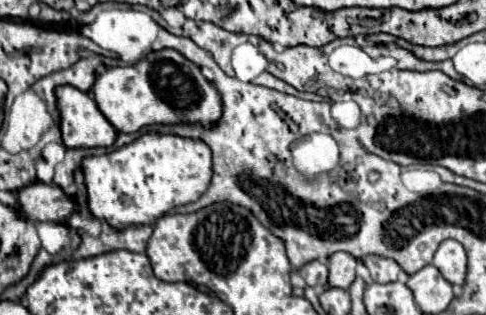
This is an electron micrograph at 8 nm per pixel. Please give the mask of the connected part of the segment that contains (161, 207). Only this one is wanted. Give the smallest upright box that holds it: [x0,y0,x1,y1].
[81,133,211,231]

